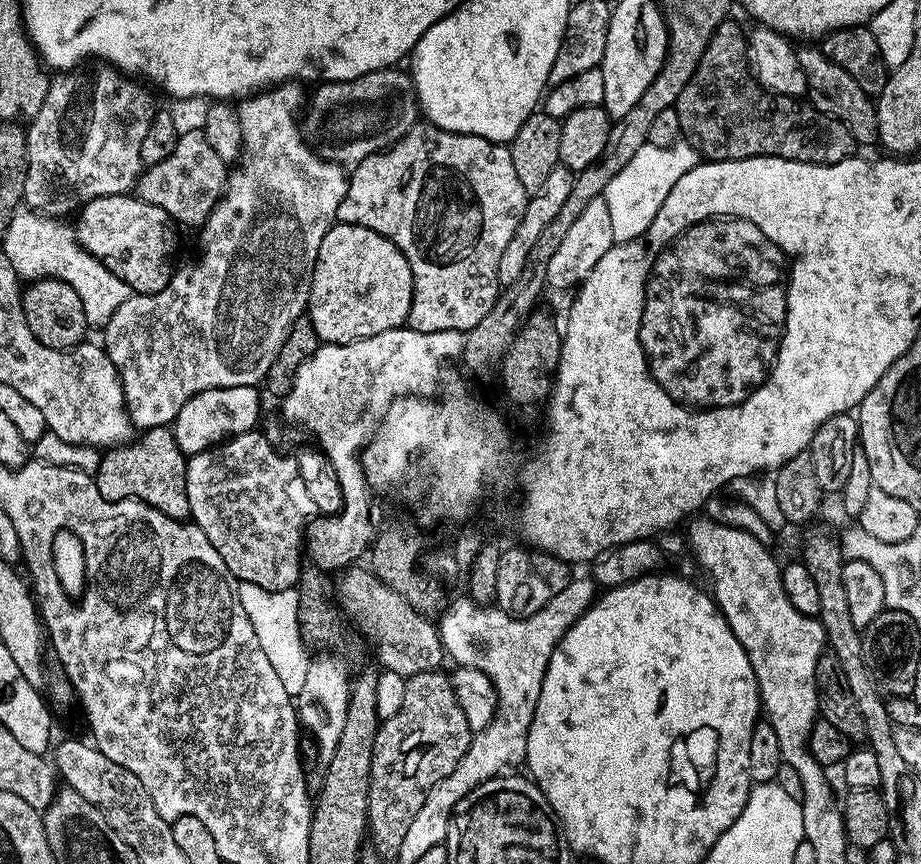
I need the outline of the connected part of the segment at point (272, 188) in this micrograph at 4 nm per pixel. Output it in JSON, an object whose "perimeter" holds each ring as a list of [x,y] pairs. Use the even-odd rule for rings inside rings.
{"perimeter":[[[281,82],[239,101],[236,113],[238,122],[242,126],[244,139],[243,159],[239,161],[240,168],[233,167],[229,171],[228,183],[224,185],[223,196],[208,215],[208,221],[199,229],[200,257],[193,264],[186,265],[185,268],[177,267],[168,285],[158,294],[129,295],[128,300],[122,302],[118,310],[114,310],[110,322],[102,329],[102,335],[104,335],[102,347],[108,353],[110,362],[114,362],[118,370],[120,382],[124,387],[124,406],[128,410],[128,417],[137,429],[147,430],[171,425],[175,421],[178,410],[182,410],[182,406],[186,406],[186,402],[194,398],[194,394],[202,394],[202,390],[259,385],[270,370],[270,362],[274,362],[278,350],[282,350],[282,342],[286,342],[286,334],[290,334],[290,326],[294,326],[298,317],[305,315],[314,266],[318,258],[318,246],[322,246],[322,238],[326,238],[332,225],[337,223],[338,206],[348,189],[348,176],[341,165],[333,164],[331,160],[326,160],[313,151],[309,141],[302,135],[302,124],[298,119],[298,113],[305,107],[306,92],[304,96],[300,87],[301,85],[296,82]]]}

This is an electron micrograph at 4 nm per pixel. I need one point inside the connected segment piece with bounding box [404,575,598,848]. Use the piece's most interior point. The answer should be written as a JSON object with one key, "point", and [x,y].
{"point":[513,652]}

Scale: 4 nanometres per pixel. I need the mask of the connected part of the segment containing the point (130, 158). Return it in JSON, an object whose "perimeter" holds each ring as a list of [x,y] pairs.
{"perimeter":[[[88,67],[57,75],[60,77],[48,85],[42,110],[26,128],[28,165],[23,203],[41,216],[68,218],[94,198],[131,193],[142,171],[142,137],[156,117],[155,98],[139,79],[115,67]]]}

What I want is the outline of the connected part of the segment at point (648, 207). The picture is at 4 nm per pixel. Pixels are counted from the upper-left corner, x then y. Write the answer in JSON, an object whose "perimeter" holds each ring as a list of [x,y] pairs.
{"perimeter":[[[681,138],[670,146],[654,146],[646,143],[614,178],[610,178],[610,186],[606,186],[603,198],[610,210],[610,226],[614,229],[614,244],[625,244],[636,240],[654,222],[658,210],[662,210],[662,202],[666,202],[666,194],[674,190],[678,178],[698,163],[698,154],[688,141]]]}

